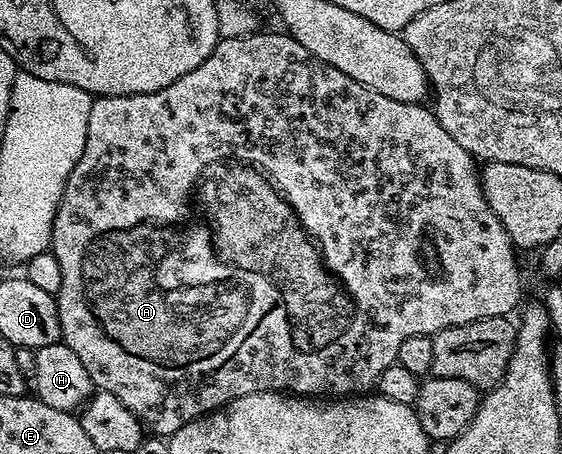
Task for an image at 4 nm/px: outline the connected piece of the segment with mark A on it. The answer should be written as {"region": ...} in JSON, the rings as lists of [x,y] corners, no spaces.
{"region":[[[257,30],[251,36],[221,38],[214,46],[210,58],[202,62],[202,66],[194,66],[190,74],[182,74],[178,82],[170,82],[170,86],[157,92],[95,97],[90,106],[90,126],[86,126],[86,146],[82,150],[82,158],[78,158],[74,170],[70,170],[70,178],[66,182],[60,205],[54,214],[50,250],[54,258],[58,258],[58,266],[62,268],[61,286],[54,293],[62,343],[70,346],[74,354],[78,354],[82,366],[86,366],[86,374],[90,374],[93,385],[99,391],[114,394],[114,398],[118,398],[122,406],[130,409],[149,433],[160,438],[173,436],[175,432],[182,430],[182,426],[197,420],[199,416],[206,416],[232,400],[255,392],[287,392],[309,398],[351,398],[357,394],[367,393],[375,389],[376,379],[380,377],[382,370],[396,363],[398,346],[402,346],[406,338],[433,337],[436,333],[454,326],[473,324],[495,316],[511,317],[512,311],[517,307],[516,312],[522,304],[522,301],[520,302],[520,264],[516,261],[518,252],[510,234],[506,232],[502,222],[495,216],[494,210],[487,204],[477,157],[462,150],[462,146],[458,146],[458,142],[454,142],[454,138],[450,138],[450,134],[442,130],[436,113],[431,107],[424,104],[394,102],[394,98],[386,98],[386,94],[378,94],[354,82],[354,78],[346,78],[342,70],[334,70],[334,66],[314,58],[314,54],[306,50],[306,46],[299,44],[283,30],[277,30],[277,32]]]}

